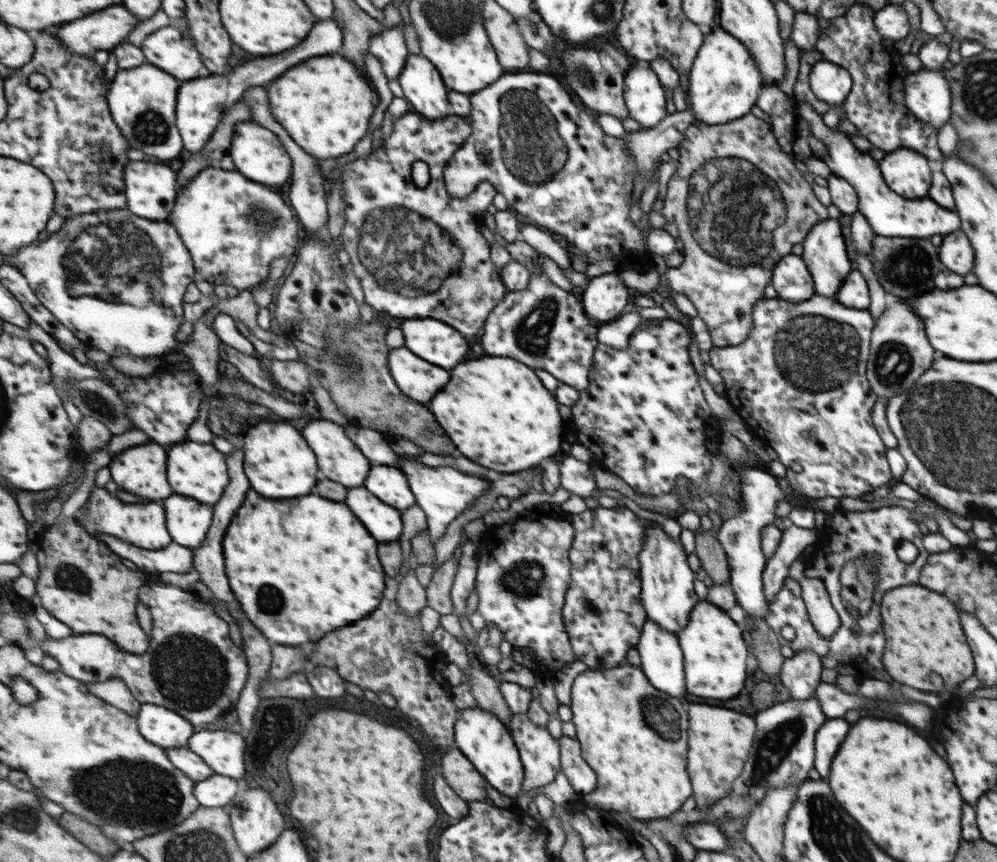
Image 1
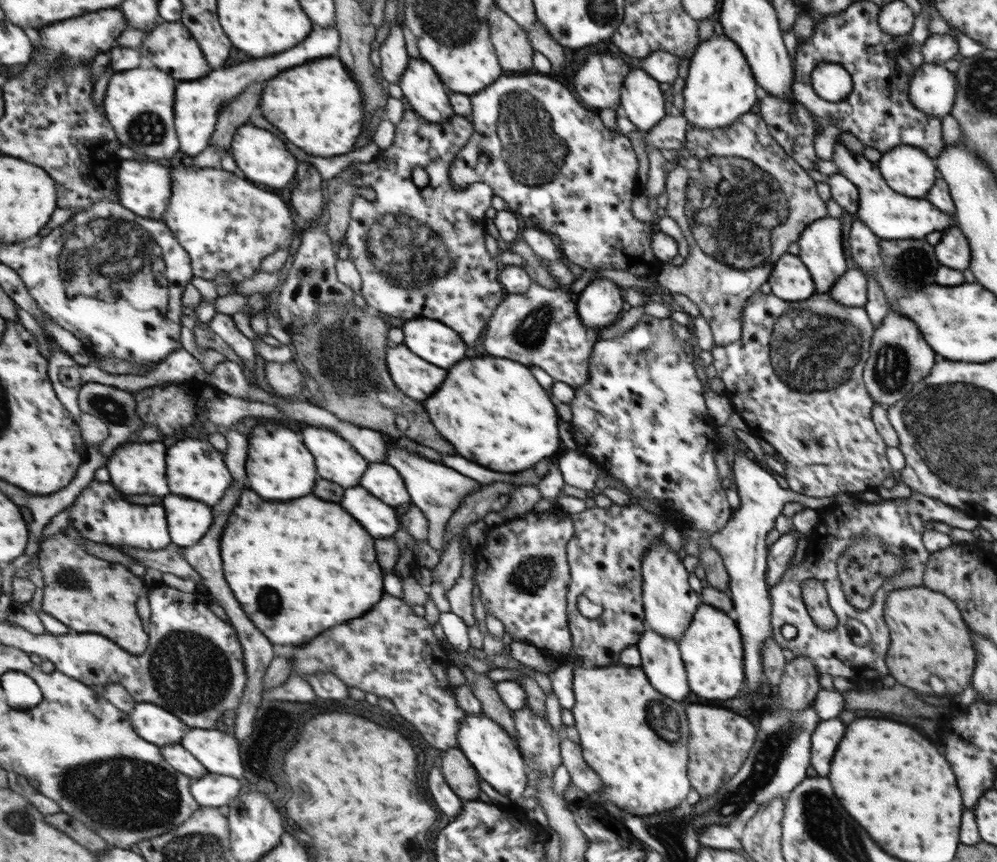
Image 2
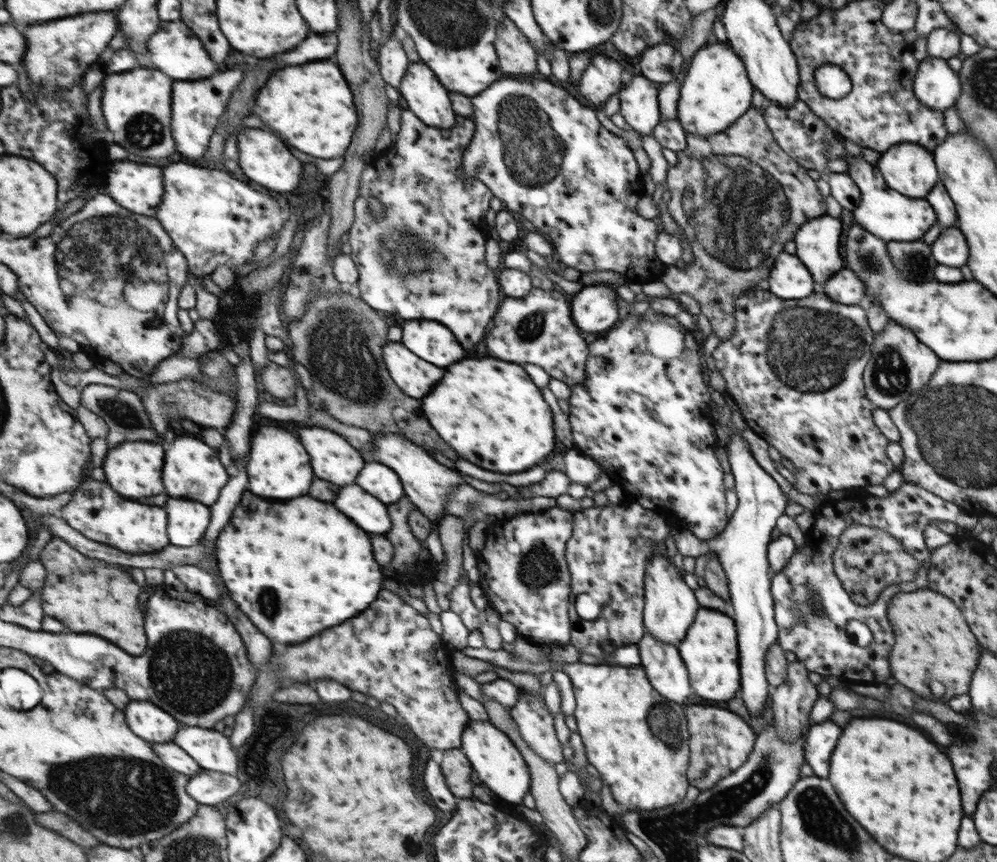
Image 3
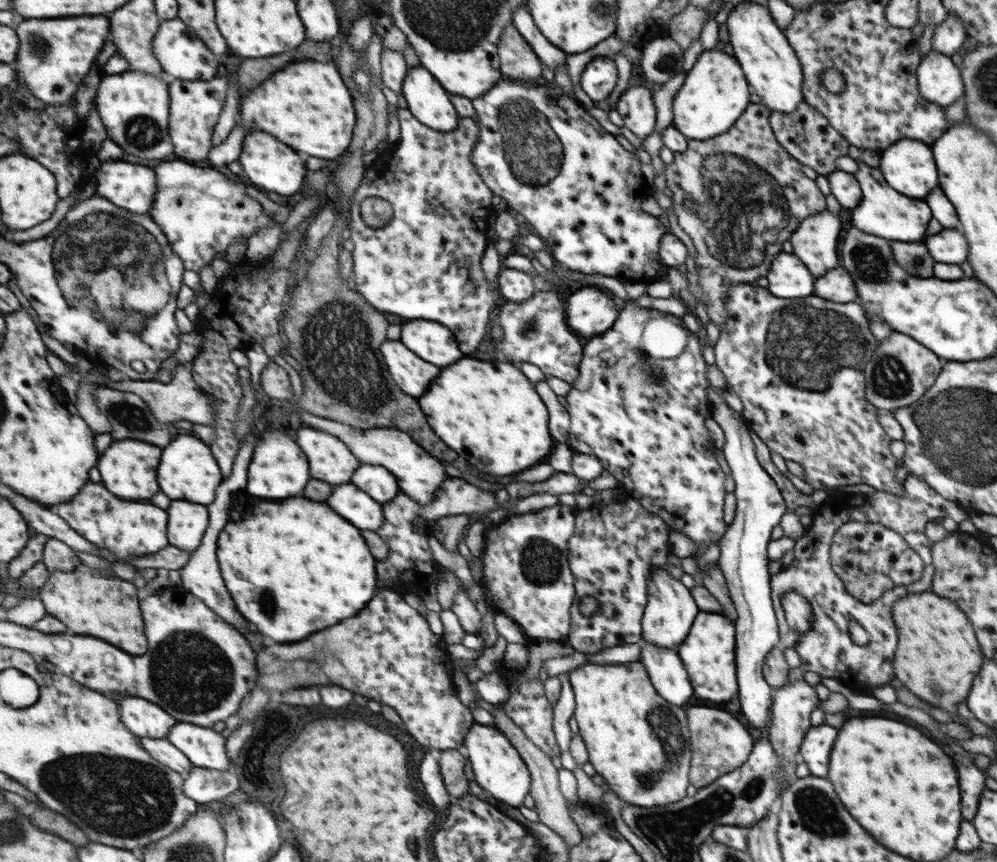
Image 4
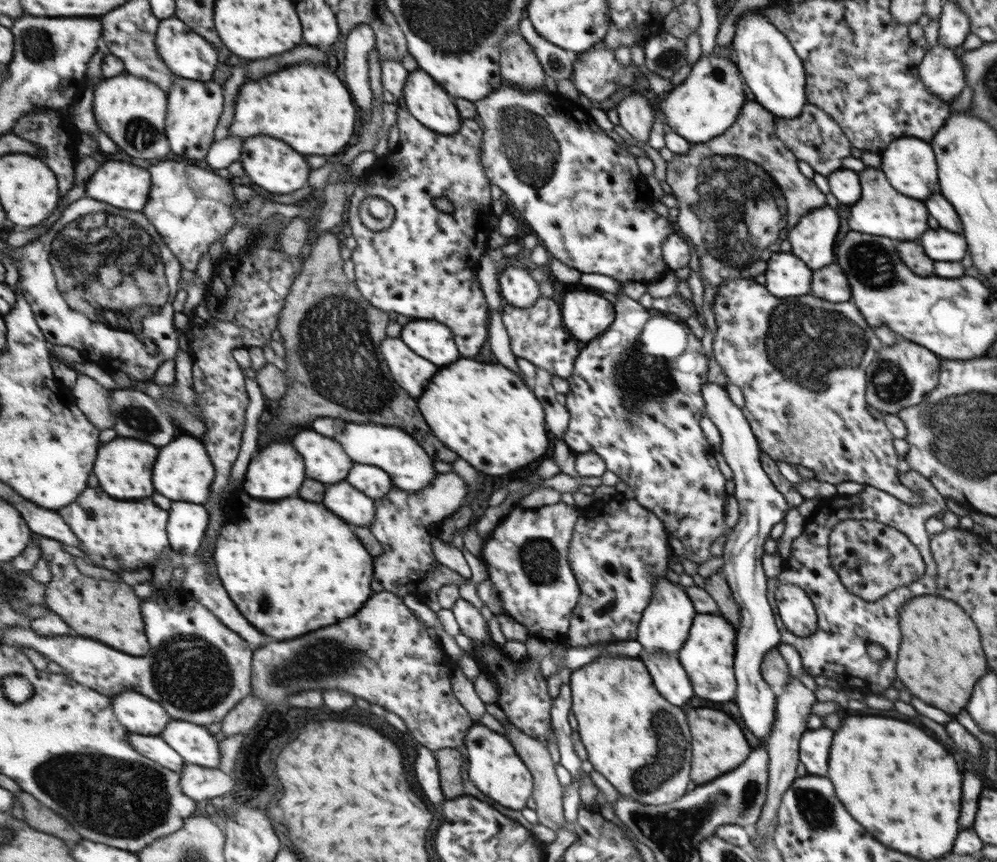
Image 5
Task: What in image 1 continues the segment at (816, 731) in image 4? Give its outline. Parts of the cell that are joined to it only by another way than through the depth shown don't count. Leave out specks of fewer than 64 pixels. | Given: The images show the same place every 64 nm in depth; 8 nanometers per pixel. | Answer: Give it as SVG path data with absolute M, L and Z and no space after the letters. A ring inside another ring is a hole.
M831 718L819 728L819 732L815 736L815 764L813 764L813 768L817 770L821 780L827 780L831 758L835 756L847 730L849 730L849 724L843 718Z

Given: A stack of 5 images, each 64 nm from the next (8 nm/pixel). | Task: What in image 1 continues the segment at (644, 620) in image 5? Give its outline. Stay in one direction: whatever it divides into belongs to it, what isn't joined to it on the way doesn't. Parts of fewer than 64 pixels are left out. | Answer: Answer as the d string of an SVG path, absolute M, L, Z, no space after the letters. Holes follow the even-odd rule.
M655 524L647 528L639 550L639 576L641 576L641 602L647 612L647 618L667 632L677 632L689 624L691 610L699 604L699 596L695 594L695 572L689 566L689 560L683 552L679 540L669 538L667 528Z

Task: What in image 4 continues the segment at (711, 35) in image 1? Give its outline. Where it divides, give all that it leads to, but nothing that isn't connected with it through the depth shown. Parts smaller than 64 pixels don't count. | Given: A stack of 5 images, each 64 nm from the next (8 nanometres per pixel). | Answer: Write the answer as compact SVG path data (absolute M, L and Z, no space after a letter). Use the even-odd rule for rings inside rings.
M717 46L713 50L703 50L693 68L685 74L685 80L677 84L677 94L673 98L673 124L679 134L683 134L687 140L709 140L715 136L725 134L735 122L743 116L743 112L749 106L749 82L743 78L741 64L731 52L721 50L723 46Z

